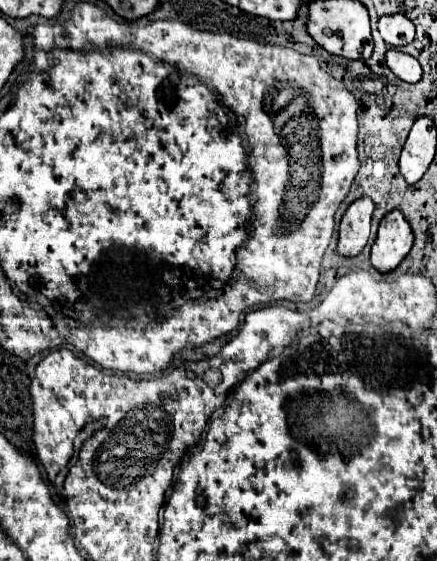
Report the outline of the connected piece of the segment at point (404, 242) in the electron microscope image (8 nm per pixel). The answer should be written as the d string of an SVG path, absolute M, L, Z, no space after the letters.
M399 210L389 212L381 224L375 244L371 246L371 266L379 272L395 270L413 246L413 232Z

